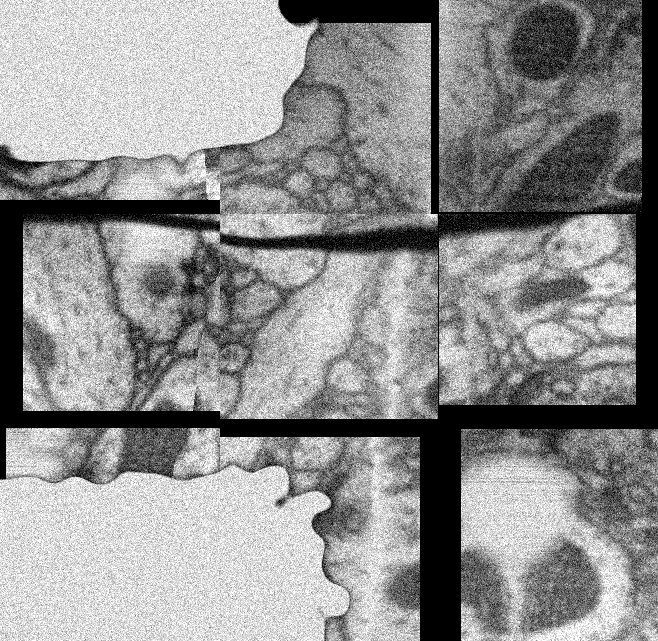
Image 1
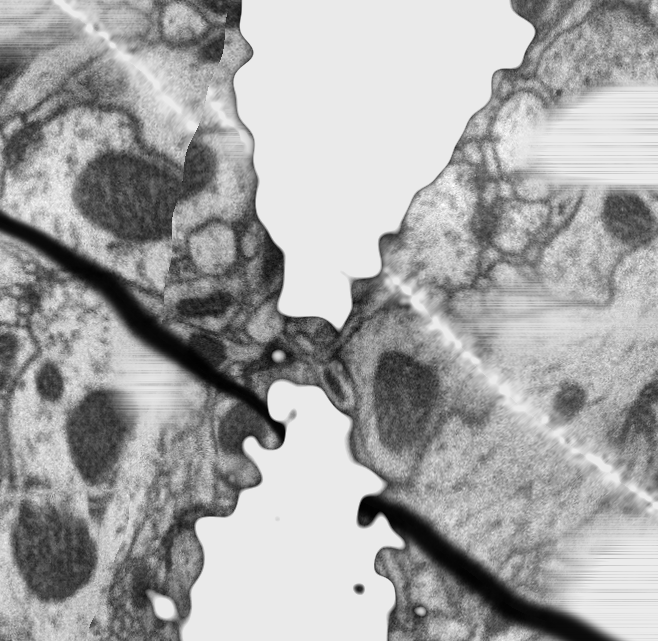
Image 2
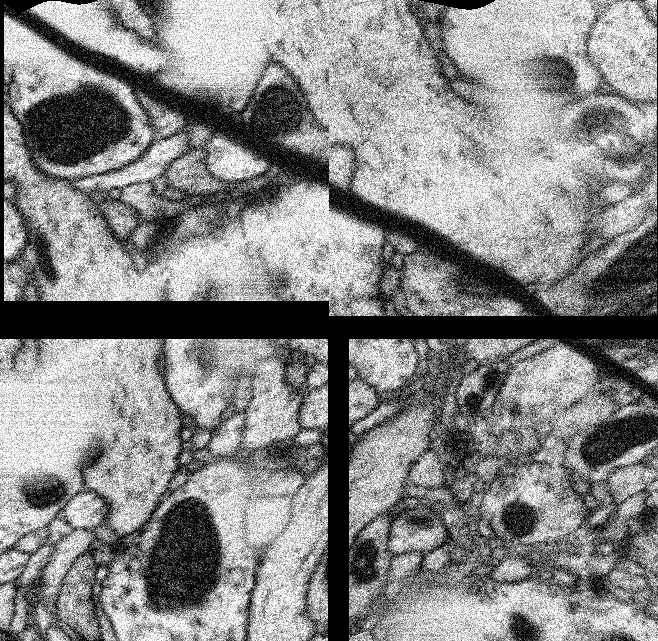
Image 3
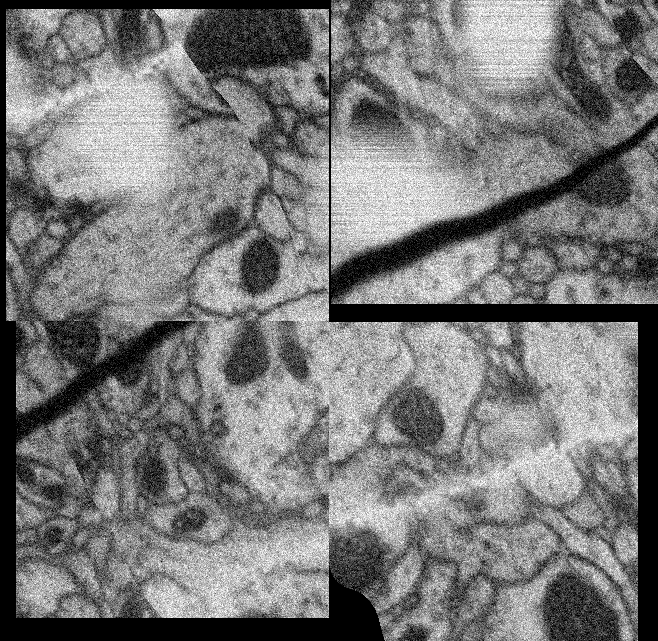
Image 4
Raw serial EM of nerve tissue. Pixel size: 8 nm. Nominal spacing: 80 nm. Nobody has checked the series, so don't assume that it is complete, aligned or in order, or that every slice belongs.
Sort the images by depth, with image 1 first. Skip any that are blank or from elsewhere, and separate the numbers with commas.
1, 3, 4, 2

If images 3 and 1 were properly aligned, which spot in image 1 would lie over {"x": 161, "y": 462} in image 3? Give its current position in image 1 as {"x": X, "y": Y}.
{"x": 122, "y": 373}

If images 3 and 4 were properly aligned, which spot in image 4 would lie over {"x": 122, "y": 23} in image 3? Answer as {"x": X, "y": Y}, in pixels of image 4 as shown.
{"x": 410, "y": 593}

